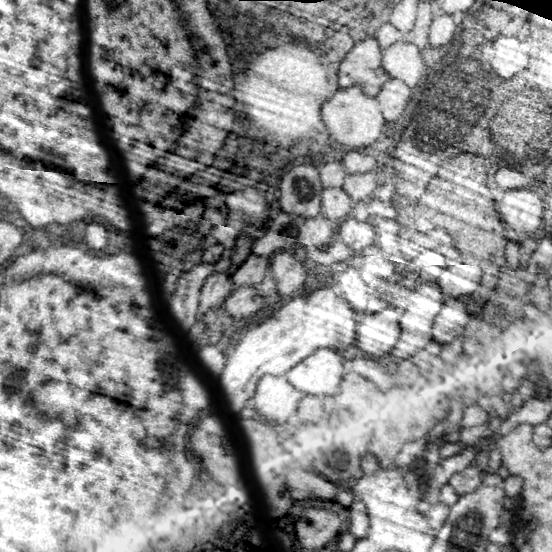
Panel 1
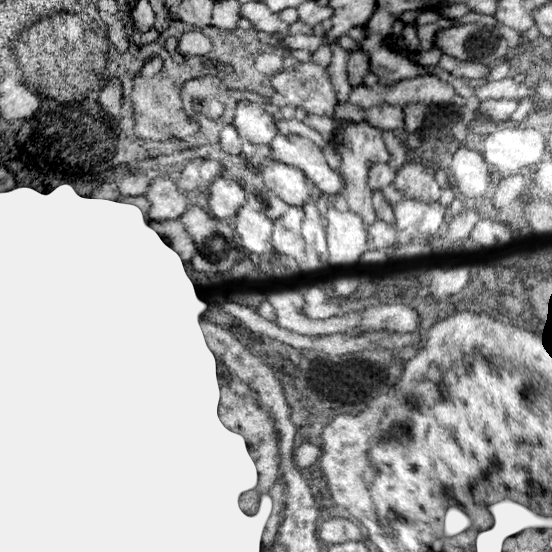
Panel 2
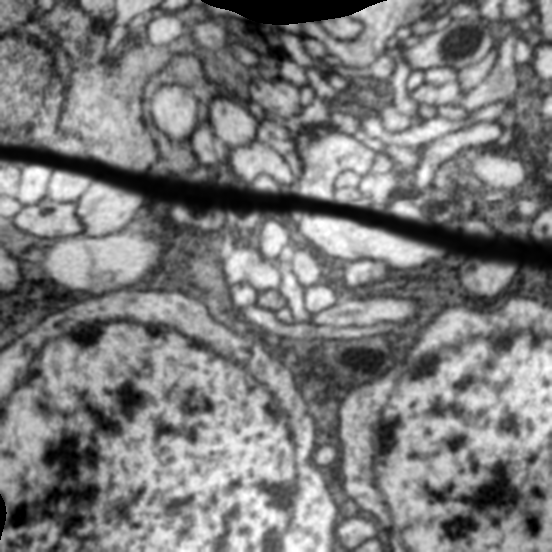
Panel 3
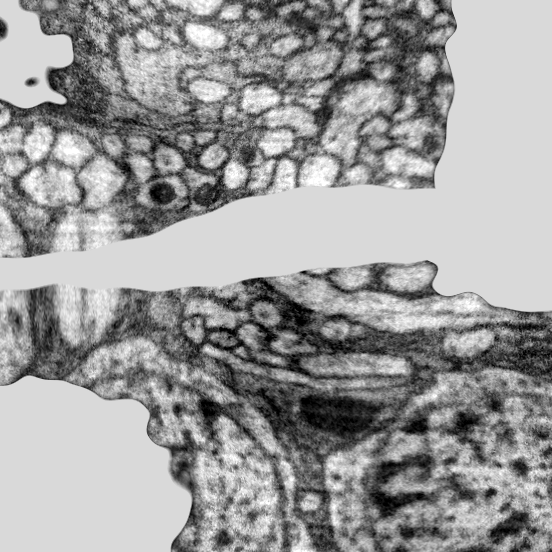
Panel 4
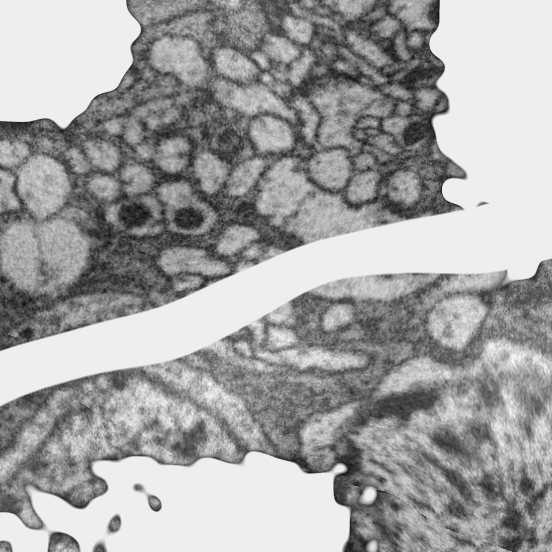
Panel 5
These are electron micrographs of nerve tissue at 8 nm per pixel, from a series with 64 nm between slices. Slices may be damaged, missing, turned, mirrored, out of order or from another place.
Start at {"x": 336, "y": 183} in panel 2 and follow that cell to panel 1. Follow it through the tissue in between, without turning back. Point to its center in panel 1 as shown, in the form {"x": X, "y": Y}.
{"x": 426, "y": 300}

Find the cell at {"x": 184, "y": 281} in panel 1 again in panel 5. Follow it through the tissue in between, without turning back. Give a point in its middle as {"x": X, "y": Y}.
{"x": 309, "y": 357}

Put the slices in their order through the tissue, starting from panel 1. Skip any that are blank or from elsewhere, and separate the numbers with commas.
1, 5, 3, 4, 2

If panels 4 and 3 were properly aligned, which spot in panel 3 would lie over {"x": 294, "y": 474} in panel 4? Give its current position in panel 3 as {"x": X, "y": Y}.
{"x": 312, "y": 422}

